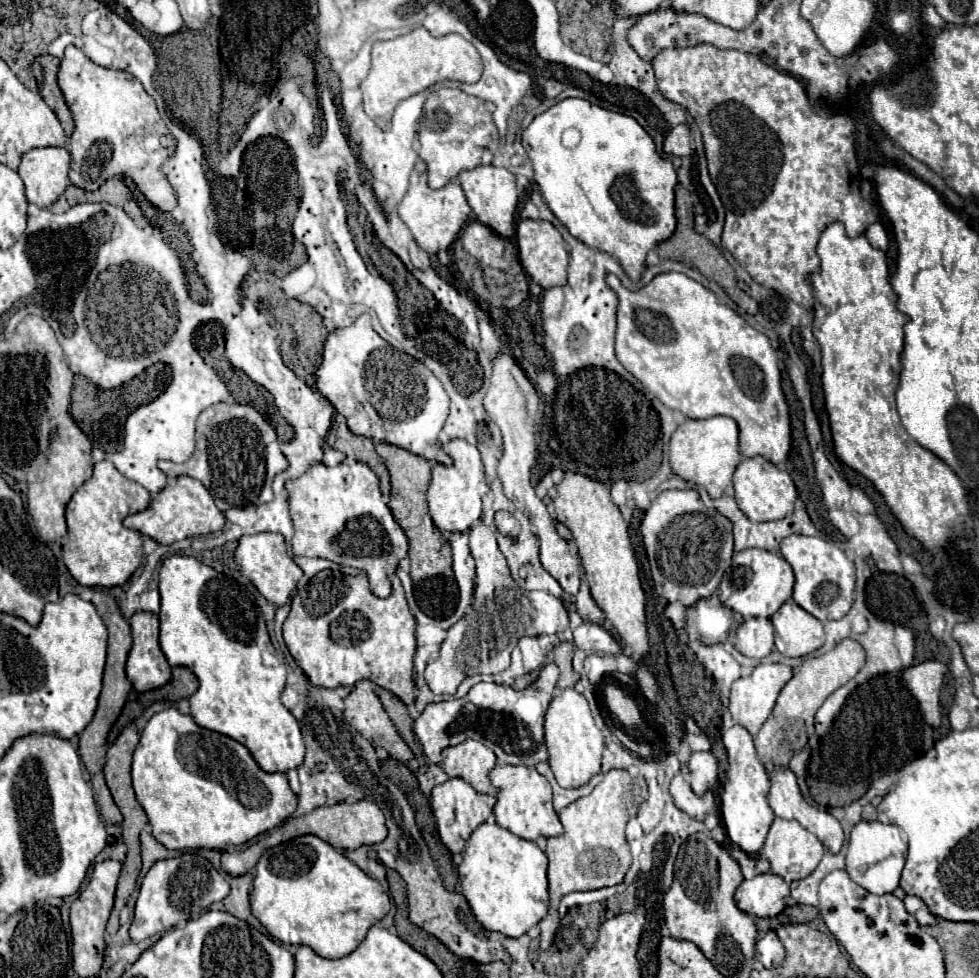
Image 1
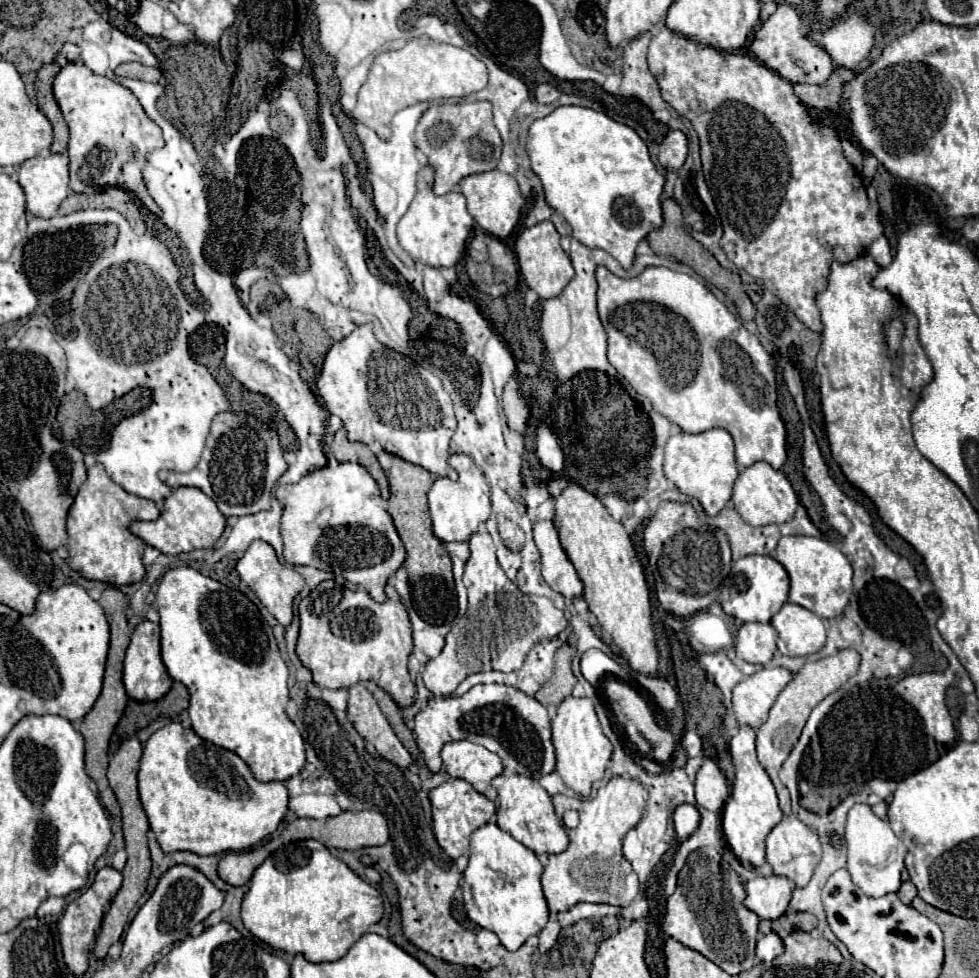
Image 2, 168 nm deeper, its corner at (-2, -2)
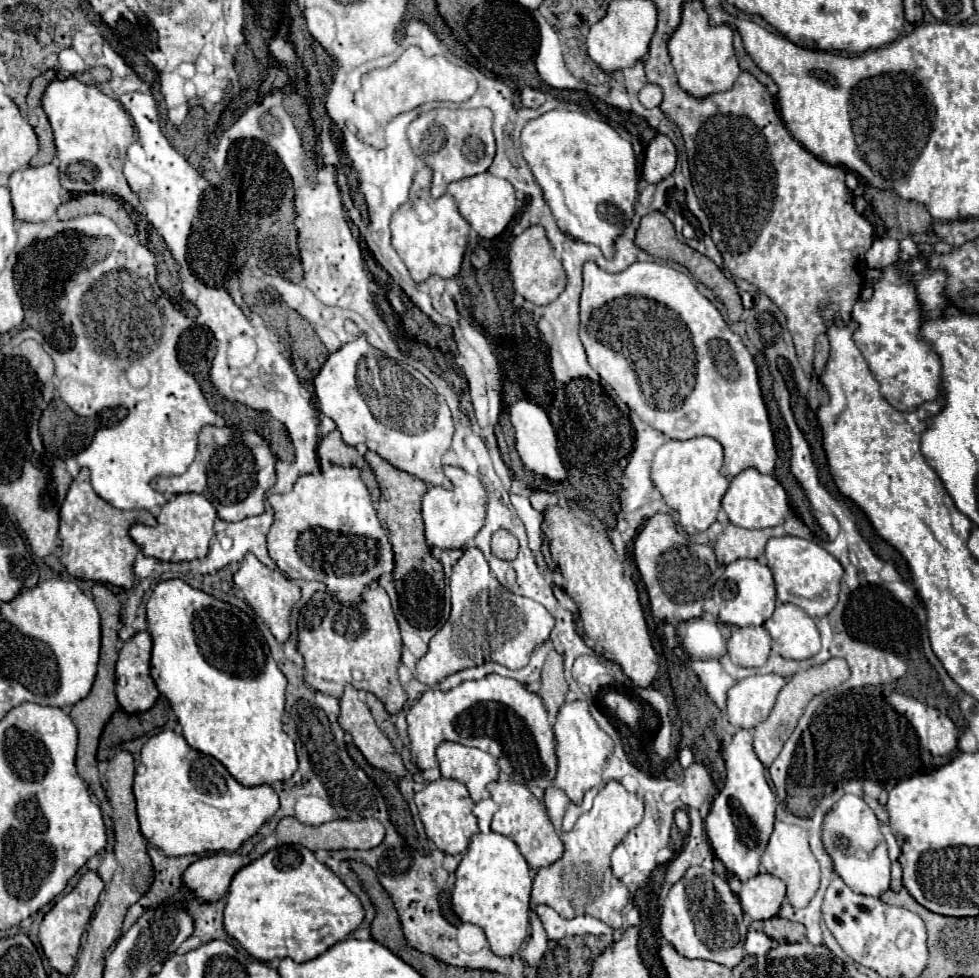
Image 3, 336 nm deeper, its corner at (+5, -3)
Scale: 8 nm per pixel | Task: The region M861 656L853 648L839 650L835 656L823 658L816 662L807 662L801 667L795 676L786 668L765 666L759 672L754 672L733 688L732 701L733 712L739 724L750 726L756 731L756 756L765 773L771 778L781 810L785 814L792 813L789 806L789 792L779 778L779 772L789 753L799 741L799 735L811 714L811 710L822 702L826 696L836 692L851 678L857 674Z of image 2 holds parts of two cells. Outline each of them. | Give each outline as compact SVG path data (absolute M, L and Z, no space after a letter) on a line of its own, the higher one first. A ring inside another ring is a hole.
M853 648L839 650L835 656L829 656L829 658L823 658L823 660L807 662L799 672L795 673L791 682L781 690L781 693L773 703L773 707L770 708L766 721L756 731L756 756L758 762L761 763L765 773L771 778L771 782L773 782L773 786L777 790L776 794L779 796L779 802L781 802L781 810L785 814L792 813L792 807L789 806L790 793L787 792L788 788L785 788L779 778L781 767L783 767L783 763L787 760L789 753L799 741L799 735L806 725L809 714L812 712L811 710L819 702L822 702L826 696L839 690L851 676L855 676L857 670L859 670L860 662L861 656Z
M765 666L733 688L733 712L739 724L757 731L764 724L770 708L781 690L791 682L793 674L786 668Z

